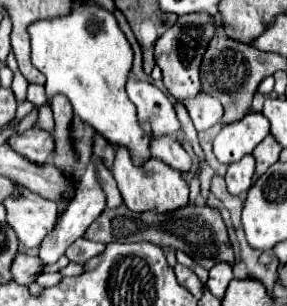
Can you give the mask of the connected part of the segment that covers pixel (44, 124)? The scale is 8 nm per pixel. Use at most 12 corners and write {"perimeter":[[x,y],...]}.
{"perimeter":[[48,105],[40,107],[36,127],[54,131],[54,117]]}

